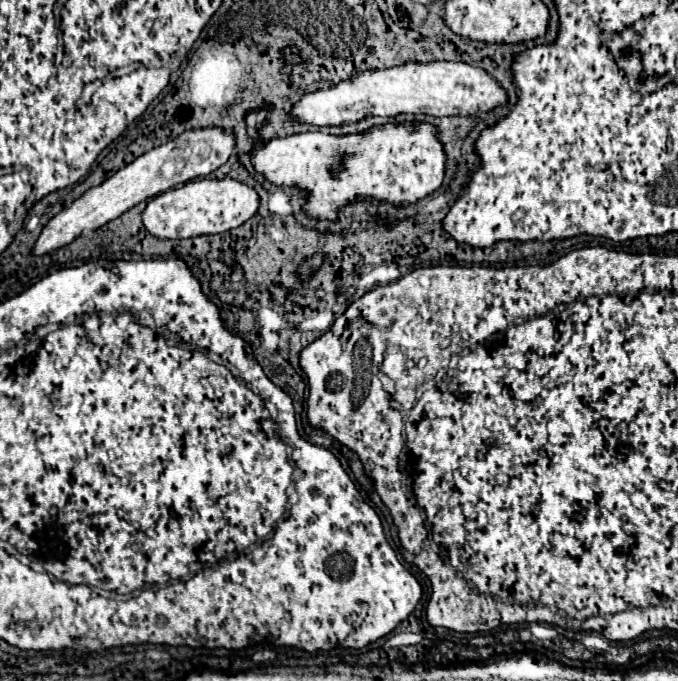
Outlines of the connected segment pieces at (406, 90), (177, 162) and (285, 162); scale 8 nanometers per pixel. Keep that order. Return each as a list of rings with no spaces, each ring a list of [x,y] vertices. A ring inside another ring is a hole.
[[[428,62],[402,64],[396,68],[356,72],[336,88],[308,92],[298,100],[288,116],[300,124],[310,126],[342,126],[356,124],[368,116],[472,116],[484,114],[506,102],[506,92],[478,66],[464,62]]]
[[[212,126],[212,128],[194,128],[194,130],[182,132],[178,138],[142,154],[132,164],[124,166],[122,170],[118,170],[116,174],[106,178],[100,186],[90,188],[86,194],[82,194],[78,200],[74,200],[68,208],[64,208],[60,214],[56,214],[44,226],[40,238],[34,246],[34,254],[42,256],[46,252],[62,248],[62,246],[70,244],[80,232],[96,230],[96,228],[108,224],[110,220],[118,218],[120,214],[124,214],[126,210],[130,210],[132,206],[136,206],[142,200],[154,198],[158,194],[174,188],[176,184],[184,184],[198,176],[200,178],[208,176],[210,172],[214,172],[216,168],[220,168],[222,164],[228,162],[234,148],[236,148],[236,134],[226,132],[224,128]]]
[[[400,124],[400,126],[380,126],[372,128],[366,134],[354,134],[354,136],[330,136],[322,132],[306,132],[296,134],[288,138],[270,140],[266,146],[252,150],[252,164],[256,172],[262,172],[270,182],[278,186],[290,186],[298,184],[310,192],[310,198],[306,200],[306,212],[316,218],[328,218],[336,220],[336,210],[344,206],[346,202],[352,202],[356,196],[378,200],[388,200],[390,204],[412,204],[428,194],[432,194],[436,188],[440,188],[444,178],[444,164],[446,154],[442,150],[442,144],[436,138],[436,128],[430,124]],[[340,156],[344,158],[344,170],[336,176],[330,172],[330,168],[338,162]]]

